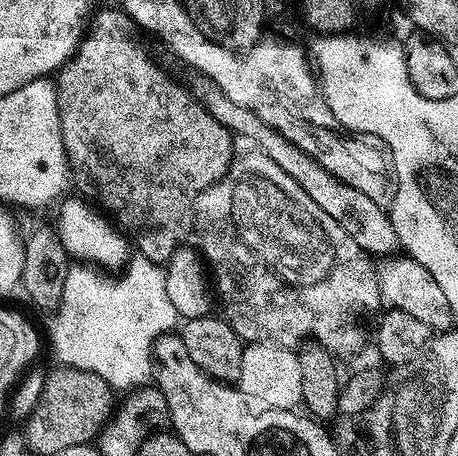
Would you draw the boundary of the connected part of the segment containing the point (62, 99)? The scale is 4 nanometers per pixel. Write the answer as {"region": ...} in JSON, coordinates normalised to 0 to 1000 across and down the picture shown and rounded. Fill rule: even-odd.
{"region":[[[212,53],[203,64],[197,59],[183,72],[181,86],[168,99],[159,123],[142,134],[122,160],[120,191],[124,197],[124,239],[133,252],[133,292],[138,294],[142,344],[151,351],[157,401],[164,412],[168,404],[170,417],[177,419],[170,423],[179,432],[218,450],[271,502],[279,524],[295,537],[301,555],[308,555],[317,544],[369,544],[373,550],[384,553],[389,544],[397,542],[402,526],[395,524],[404,515],[408,520],[415,515],[424,443],[439,436],[443,417],[452,417],[463,404],[489,390],[493,377],[500,375],[511,300],[485,272],[469,268],[465,252],[450,241],[445,228],[421,208],[406,186],[402,193],[400,186],[384,184],[269,64],[253,61],[247,53]]]}

